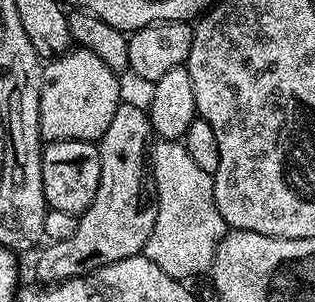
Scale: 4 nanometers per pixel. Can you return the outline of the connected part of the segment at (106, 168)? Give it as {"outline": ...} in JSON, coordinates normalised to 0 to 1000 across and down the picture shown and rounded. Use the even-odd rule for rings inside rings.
{"outline":[[[381,341],[371,377],[359,377],[359,404],[346,404],[346,430],[333,430],[327,454],[308,467],[321,536],[308,642],[251,715],[244,775],[232,775],[219,801],[152,805],[121,838],[111,914],[127,944],[200,940],[340,874],[451,838],[492,732],[492,679],[473,632],[483,474],[476,381],[429,344]]]}

